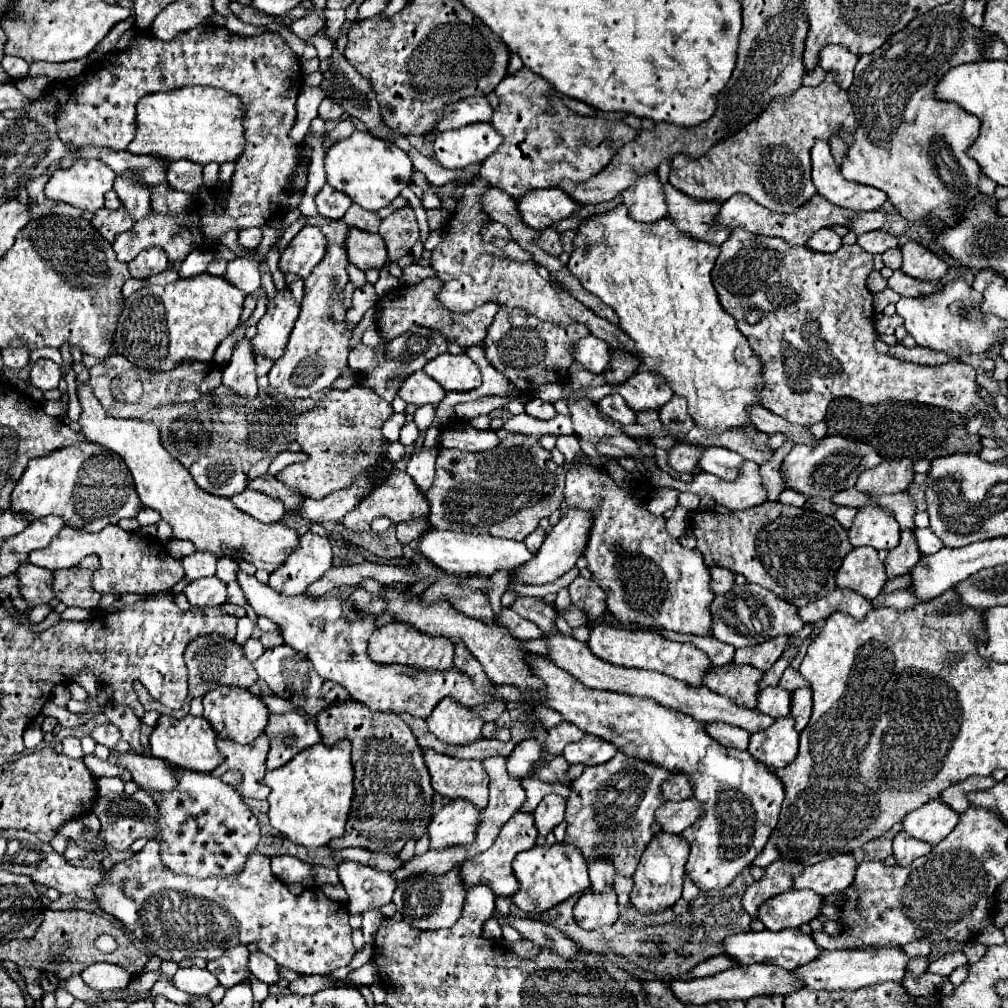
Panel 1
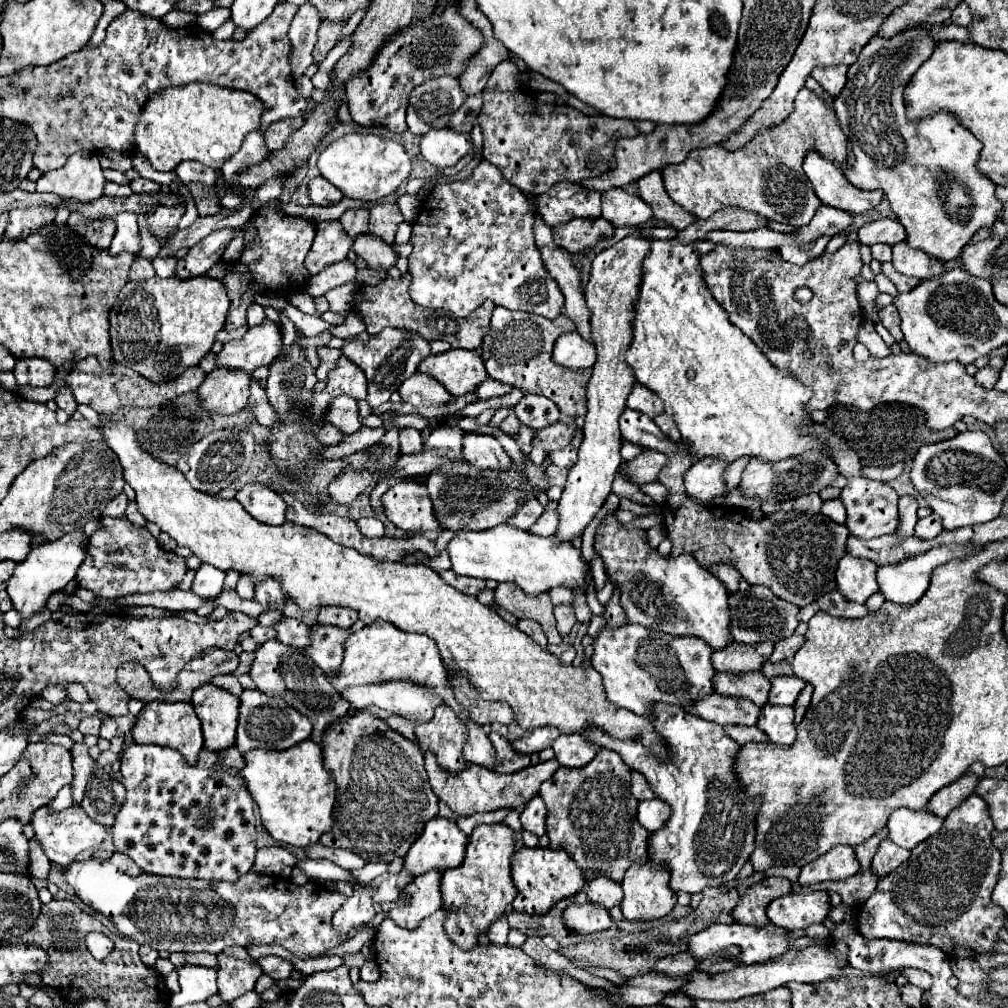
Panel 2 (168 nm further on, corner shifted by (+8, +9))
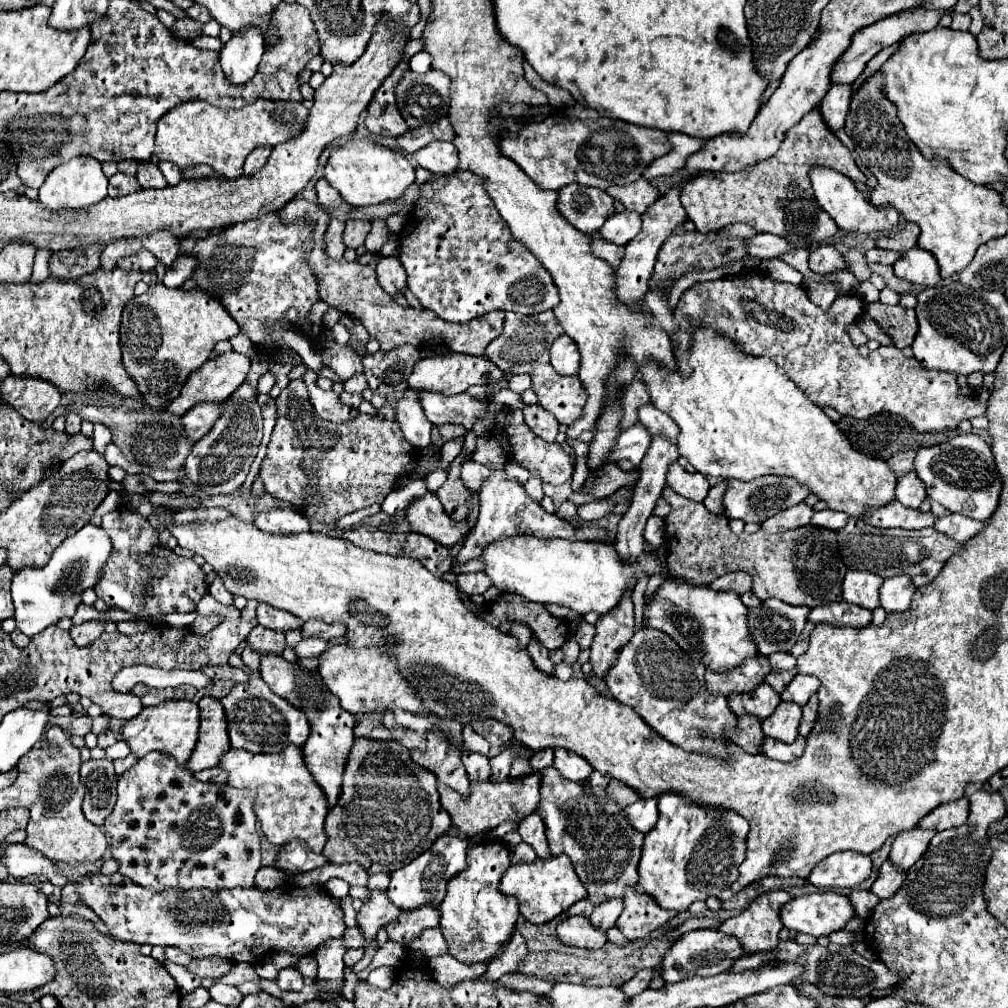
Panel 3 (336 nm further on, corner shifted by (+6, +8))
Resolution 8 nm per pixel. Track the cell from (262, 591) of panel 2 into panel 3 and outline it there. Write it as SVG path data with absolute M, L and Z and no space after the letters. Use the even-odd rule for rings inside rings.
M258 605L256 609L256 615L258 615L258 623L262 627L268 627L268 629L274 629L274 631L290 631L290 629L300 629L302 623L300 619L292 617L290 613L284 613L280 609L274 609L274 607L268 607L268 605Z

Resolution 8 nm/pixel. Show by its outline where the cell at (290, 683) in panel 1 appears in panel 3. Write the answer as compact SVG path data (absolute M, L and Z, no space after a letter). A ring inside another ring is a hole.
M264 655L260 661L260 673L266 685L282 699L292 703L296 709L304 711L308 721L310 721L310 737L306 745L302 747L304 761L316 783L326 795L328 809L332 809L340 797L340 783L342 783L342 773L346 765L346 757L354 745L352 729L354 729L354 715L344 711L338 703L338 699L328 693L324 687L324 681L320 679L318 673L302 669L298 663L288 663L284 657L278 655Z

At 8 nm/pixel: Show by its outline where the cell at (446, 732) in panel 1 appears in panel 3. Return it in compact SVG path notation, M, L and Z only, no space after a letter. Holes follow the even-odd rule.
M428 733L426 737L426 751L412 751L410 759L432 771L438 779L438 783L444 783L448 787L452 787L454 791L458 791L462 795L462 799L468 797L470 793L470 781L468 775L464 771L462 759L456 751L452 751L444 741L440 741L440 737L436 737L434 733Z

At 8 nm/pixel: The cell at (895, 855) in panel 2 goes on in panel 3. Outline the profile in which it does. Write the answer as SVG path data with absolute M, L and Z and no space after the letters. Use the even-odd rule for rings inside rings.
M884 861L884 865L880 867L880 875L872 885L872 893L876 893L880 899L888 899L896 893L896 889L900 889L904 881L904 873L898 871L890 861Z

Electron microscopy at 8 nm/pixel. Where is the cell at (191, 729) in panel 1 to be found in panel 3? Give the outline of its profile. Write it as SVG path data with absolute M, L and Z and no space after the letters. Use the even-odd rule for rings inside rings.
M166 701L154 707L144 707L134 719L122 725L122 739L128 743L130 751L140 759L150 751L166 753L168 757L176 757L178 765L186 765L198 733L198 705L194 701Z

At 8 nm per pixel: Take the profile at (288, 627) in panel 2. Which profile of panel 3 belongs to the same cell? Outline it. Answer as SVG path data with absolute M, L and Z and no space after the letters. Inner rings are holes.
M302 639L296 647L294 647L298 657L320 657L326 651L326 641L322 639Z

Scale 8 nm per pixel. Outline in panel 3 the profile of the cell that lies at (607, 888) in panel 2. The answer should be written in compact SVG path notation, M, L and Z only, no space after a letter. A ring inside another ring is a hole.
M612 899L612 901L606 901L602 905L596 905L590 921L596 929L608 931L610 927L616 925L616 919L620 913L622 913L622 899Z

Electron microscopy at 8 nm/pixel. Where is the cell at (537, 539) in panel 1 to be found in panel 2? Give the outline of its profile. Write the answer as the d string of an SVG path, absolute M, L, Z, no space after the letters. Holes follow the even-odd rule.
M544 510L544 514L534 524L534 528L530 528L528 532L534 532L536 536L554 536L556 526L558 526L556 510Z

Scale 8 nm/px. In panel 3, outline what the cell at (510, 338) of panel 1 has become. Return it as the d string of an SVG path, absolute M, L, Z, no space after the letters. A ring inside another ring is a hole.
M544 311L544 313L536 313L536 315L520 315L520 313L506 313L506 321L504 321L504 331L500 337L496 337L488 347L486 347L486 357L498 365L502 371L510 371L510 373L526 373L532 377L532 389L536 391L540 405L550 411L558 423L566 423L572 425L580 415L582 415L582 407L588 399L582 383L578 381L576 375L564 377L560 373L554 371L554 367L550 365L548 359L548 349L552 345L552 341L556 337L560 337L564 331L560 327L560 323L556 321L552 311Z

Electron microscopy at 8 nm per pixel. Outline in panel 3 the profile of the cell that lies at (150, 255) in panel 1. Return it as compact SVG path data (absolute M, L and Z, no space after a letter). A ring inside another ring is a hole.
M140 163L136 171L136 179L142 189L163 189L168 186L156 163Z

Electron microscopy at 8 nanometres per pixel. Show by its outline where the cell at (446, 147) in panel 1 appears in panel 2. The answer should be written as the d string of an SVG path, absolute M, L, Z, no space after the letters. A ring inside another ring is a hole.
M454 128L430 130L422 136L420 154L436 168L450 168L462 160L472 148L472 136Z

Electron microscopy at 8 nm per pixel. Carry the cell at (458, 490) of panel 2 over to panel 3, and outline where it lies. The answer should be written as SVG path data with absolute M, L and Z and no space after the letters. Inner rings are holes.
M454 465L448 469L448 479L446 483L436 491L436 497L440 499L440 503L444 505L444 511L456 519L462 521L468 517L470 511L470 503L468 503L468 495L470 491L466 489L464 481L454 473Z

